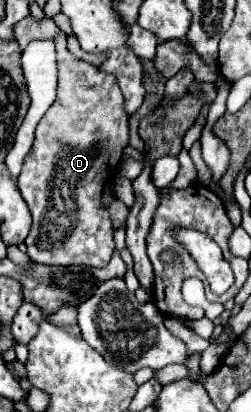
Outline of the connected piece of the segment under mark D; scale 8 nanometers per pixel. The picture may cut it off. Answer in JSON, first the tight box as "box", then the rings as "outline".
{"box":[18,32,128,268],"outline":[[[56,32],[54,42],[58,52],[58,98],[38,122],[32,150],[28,152],[18,178],[18,190],[32,212],[32,230],[26,238],[28,256],[32,262],[46,266],[104,268],[116,250],[108,206],[114,200],[110,180],[114,180],[114,174],[118,174],[122,150],[128,146],[128,116],[124,114],[124,96],[116,86],[116,78],[96,70],[96,66],[72,56],[66,50],[64,32]]]}

